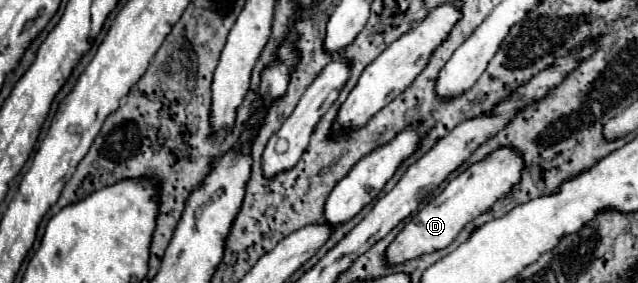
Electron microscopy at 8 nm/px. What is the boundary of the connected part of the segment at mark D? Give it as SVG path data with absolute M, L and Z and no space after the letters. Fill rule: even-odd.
M505 147L505 149L497 149L497 153L493 153L493 157L485 157L485 161L471 165L459 177L451 179L449 185L441 191L441 195L437 195L417 215L413 215L413 219L403 227L403 231L387 247L387 251L385 251L387 263L399 265L409 259L417 259L421 255L445 249L469 221L473 221L477 215L485 213L485 209L489 209L497 199L505 197L505 193L509 193L509 189L513 189L513 185L517 185L517 181L521 177L521 173L519 173L521 169L523 169L521 157L513 149Z

